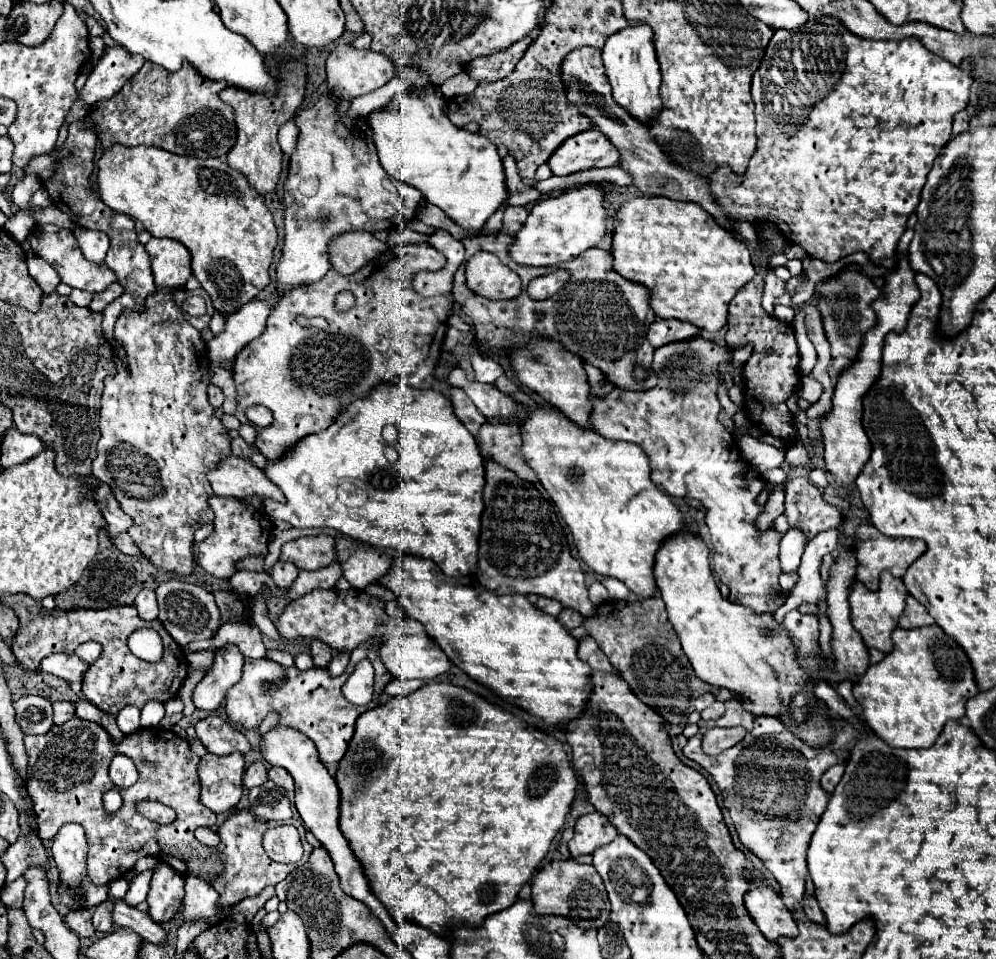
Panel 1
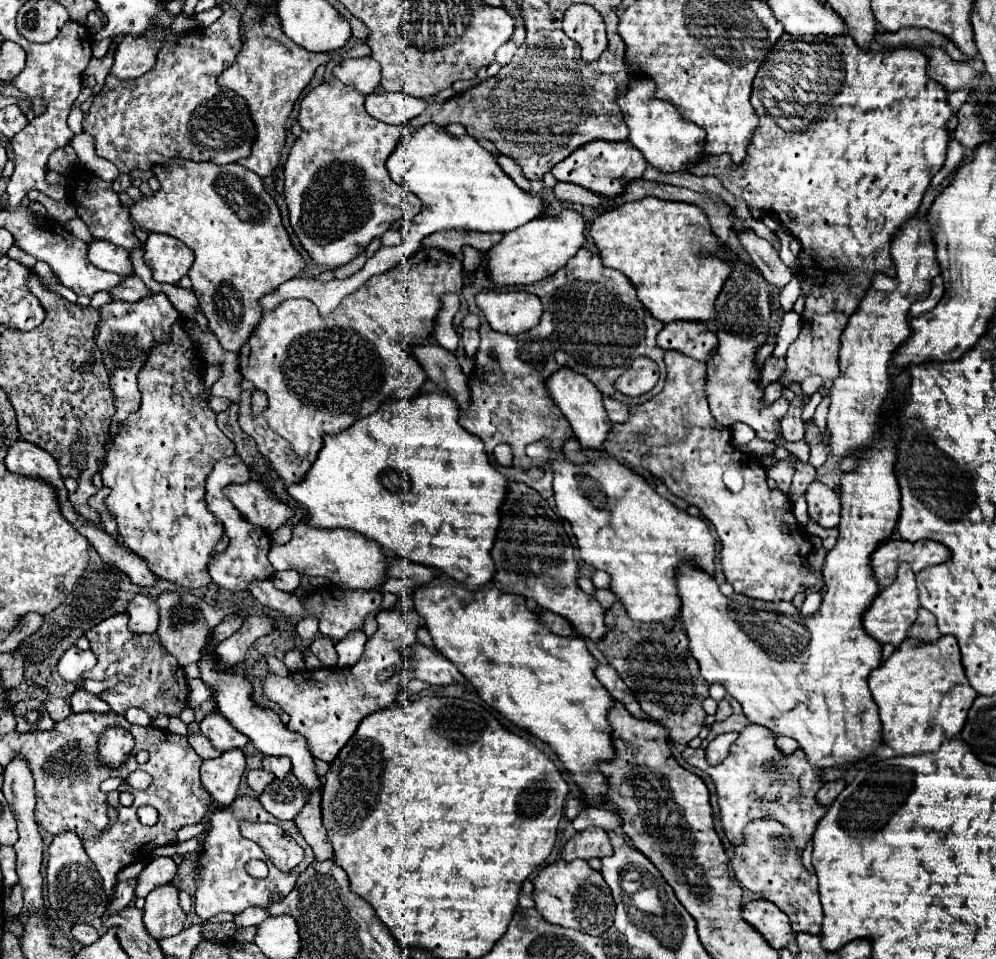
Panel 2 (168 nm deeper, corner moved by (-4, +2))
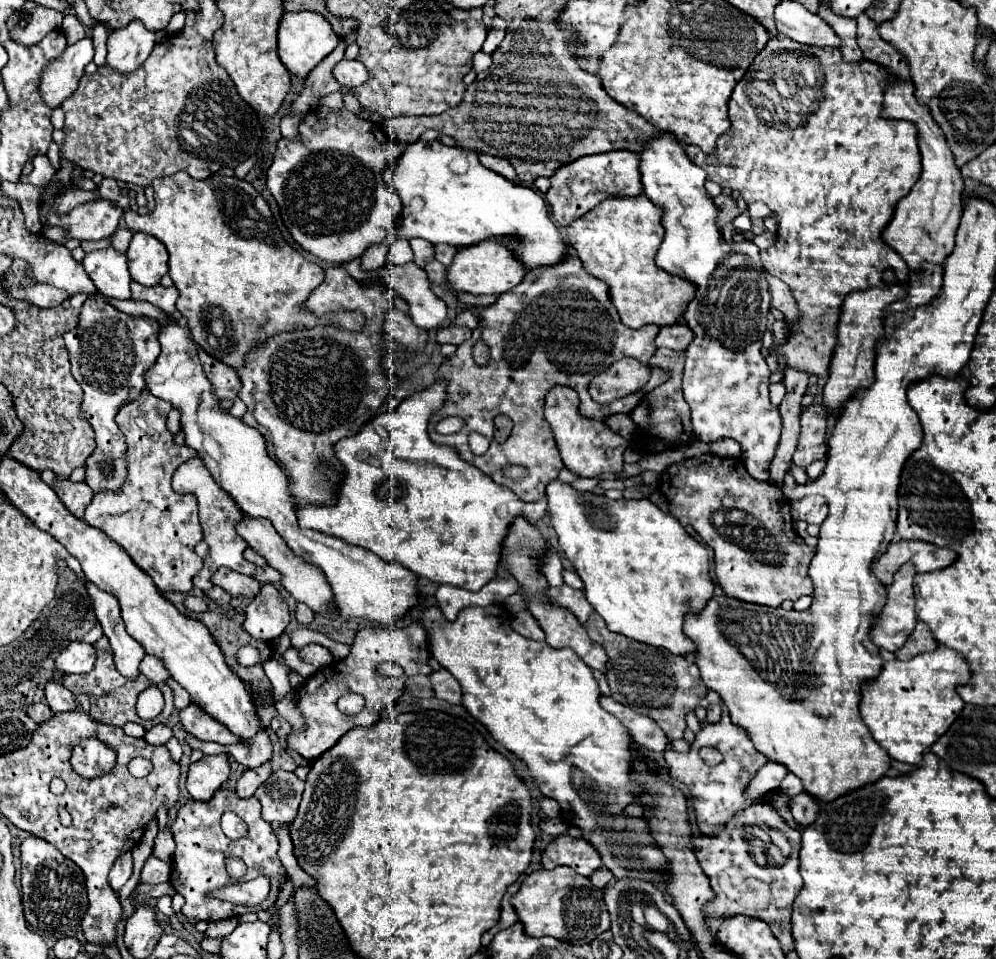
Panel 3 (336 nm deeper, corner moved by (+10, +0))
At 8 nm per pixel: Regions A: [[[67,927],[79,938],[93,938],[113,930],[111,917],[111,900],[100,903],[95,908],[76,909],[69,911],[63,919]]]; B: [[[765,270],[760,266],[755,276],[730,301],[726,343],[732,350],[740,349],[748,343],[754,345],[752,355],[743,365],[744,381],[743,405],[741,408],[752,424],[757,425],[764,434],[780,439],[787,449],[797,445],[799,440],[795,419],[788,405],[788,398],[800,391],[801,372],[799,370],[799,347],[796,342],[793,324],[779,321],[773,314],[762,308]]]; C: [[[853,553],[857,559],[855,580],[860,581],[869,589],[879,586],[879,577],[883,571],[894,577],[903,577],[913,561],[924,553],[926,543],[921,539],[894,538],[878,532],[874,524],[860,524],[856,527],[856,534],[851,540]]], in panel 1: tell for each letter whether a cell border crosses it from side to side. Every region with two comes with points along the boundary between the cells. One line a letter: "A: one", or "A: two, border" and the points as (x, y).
A: two, border (93, 908), (91, 924), (98, 934)
B: one
C: one

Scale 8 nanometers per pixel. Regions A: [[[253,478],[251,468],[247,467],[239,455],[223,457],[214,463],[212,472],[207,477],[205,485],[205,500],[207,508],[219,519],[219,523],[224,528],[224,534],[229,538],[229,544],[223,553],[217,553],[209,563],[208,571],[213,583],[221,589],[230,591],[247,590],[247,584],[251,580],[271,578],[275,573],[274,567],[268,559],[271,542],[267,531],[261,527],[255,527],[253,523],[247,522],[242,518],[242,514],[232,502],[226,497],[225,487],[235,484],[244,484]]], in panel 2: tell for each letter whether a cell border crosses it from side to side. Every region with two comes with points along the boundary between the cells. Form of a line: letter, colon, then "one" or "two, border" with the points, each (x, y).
A: one

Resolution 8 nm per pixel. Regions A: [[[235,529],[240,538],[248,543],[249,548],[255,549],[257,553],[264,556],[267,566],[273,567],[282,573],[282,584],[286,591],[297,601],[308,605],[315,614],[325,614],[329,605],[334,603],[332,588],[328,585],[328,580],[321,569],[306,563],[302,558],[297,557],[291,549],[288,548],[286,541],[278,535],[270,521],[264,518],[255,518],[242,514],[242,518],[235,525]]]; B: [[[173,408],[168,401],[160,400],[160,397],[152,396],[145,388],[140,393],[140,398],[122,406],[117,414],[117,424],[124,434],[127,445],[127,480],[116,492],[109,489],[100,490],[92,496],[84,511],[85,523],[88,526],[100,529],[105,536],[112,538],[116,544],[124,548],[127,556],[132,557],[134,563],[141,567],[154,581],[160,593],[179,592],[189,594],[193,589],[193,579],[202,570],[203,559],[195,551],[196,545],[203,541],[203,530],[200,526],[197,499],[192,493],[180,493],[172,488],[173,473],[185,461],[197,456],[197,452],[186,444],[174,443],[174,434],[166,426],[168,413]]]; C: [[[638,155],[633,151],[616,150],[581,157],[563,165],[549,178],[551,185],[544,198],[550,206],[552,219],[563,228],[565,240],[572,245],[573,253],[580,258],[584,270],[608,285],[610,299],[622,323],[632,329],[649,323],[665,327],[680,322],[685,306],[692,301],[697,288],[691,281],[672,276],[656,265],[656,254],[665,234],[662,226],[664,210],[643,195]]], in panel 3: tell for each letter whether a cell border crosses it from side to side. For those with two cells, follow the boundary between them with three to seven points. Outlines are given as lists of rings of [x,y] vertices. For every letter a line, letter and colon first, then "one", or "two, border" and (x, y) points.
A: one
B: one
C: two, border (642, 194), (605, 198), (590, 210), (562, 227)

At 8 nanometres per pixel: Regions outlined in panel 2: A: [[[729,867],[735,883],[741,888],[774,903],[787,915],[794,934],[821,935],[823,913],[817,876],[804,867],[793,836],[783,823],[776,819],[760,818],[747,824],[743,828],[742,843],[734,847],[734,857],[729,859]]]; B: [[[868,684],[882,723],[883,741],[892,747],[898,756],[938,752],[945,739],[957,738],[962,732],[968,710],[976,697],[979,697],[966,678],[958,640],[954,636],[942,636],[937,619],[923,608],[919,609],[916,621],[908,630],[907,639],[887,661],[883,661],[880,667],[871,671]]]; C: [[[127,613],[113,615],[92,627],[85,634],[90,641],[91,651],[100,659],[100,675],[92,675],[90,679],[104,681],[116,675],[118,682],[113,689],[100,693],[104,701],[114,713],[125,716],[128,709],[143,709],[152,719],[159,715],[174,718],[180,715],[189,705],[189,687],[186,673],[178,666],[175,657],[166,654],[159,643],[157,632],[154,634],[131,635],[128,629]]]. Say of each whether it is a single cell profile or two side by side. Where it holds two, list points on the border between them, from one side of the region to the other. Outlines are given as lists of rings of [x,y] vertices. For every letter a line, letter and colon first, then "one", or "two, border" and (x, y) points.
A: one
B: two, border (942, 637), (934, 642), (907, 638)
C: one

